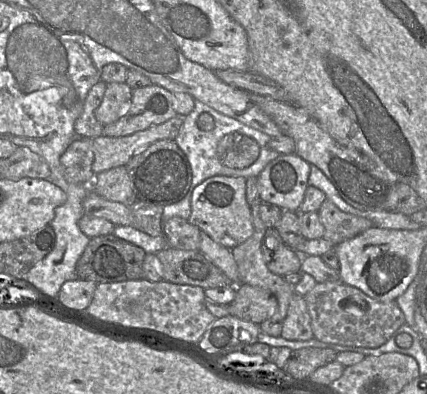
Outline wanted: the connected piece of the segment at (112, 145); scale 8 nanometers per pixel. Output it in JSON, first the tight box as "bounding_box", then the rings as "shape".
{"bounding_box":[93,115,185,175],"shape":[[[176,115],[166,122],[151,126],[128,136],[93,138],[94,175],[109,169],[126,166],[130,159],[143,148],[159,140],[175,140],[185,116]]]}

